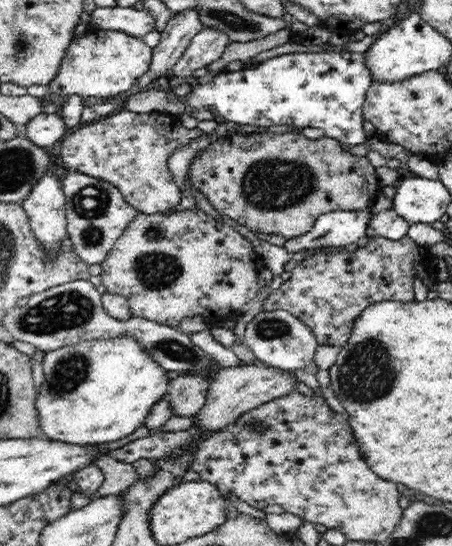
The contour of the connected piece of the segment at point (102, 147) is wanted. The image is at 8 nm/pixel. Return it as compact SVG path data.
M118 109L96 124L80 124L76 127L74 134L66 134L58 144L64 164L72 168L72 172L86 174L99 181L113 185L122 193L126 204L134 210L144 214L166 213L174 210L175 206L182 200L182 190L175 184L172 174L169 172L168 158L177 148L189 145L193 140L203 136L205 133L197 127L188 130L184 128L174 116L162 115L158 112L136 114Z

